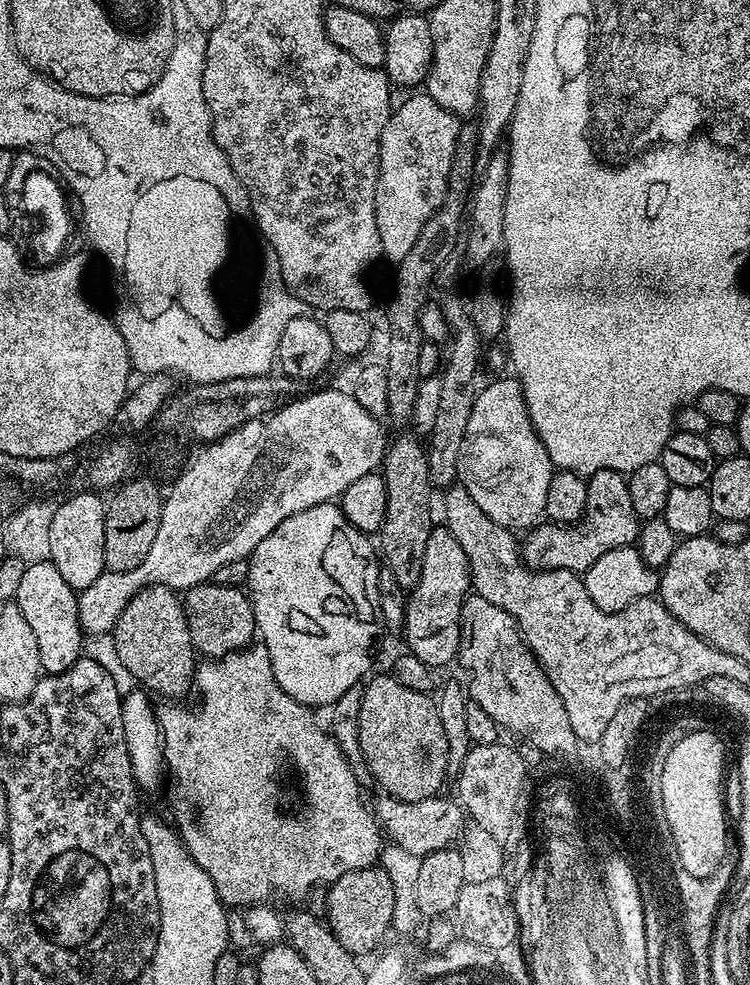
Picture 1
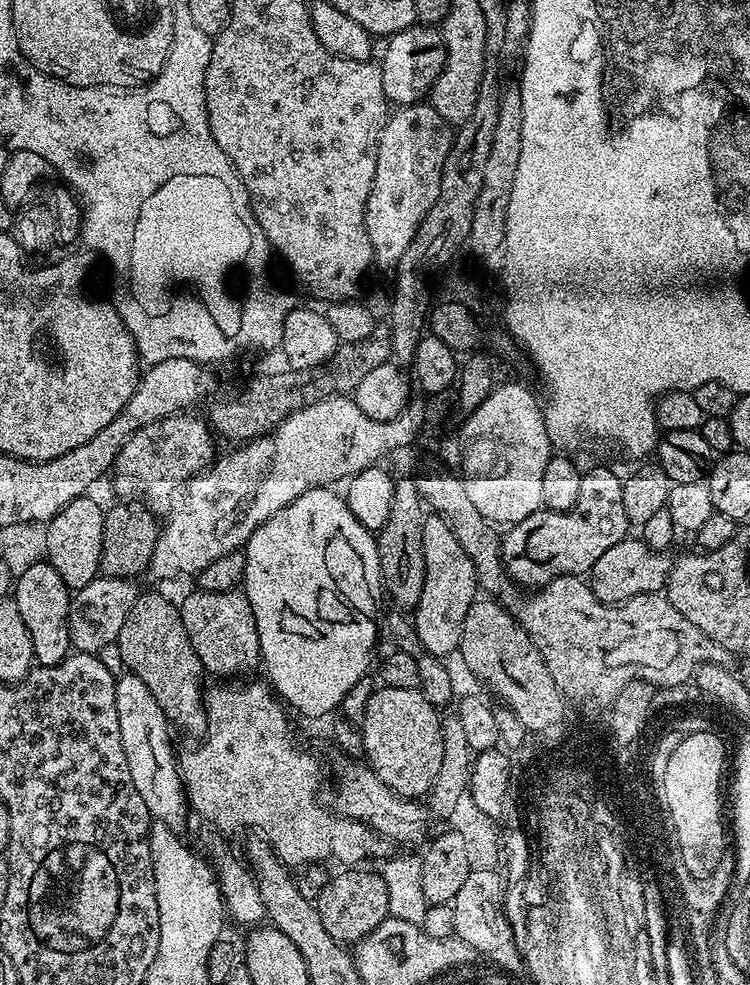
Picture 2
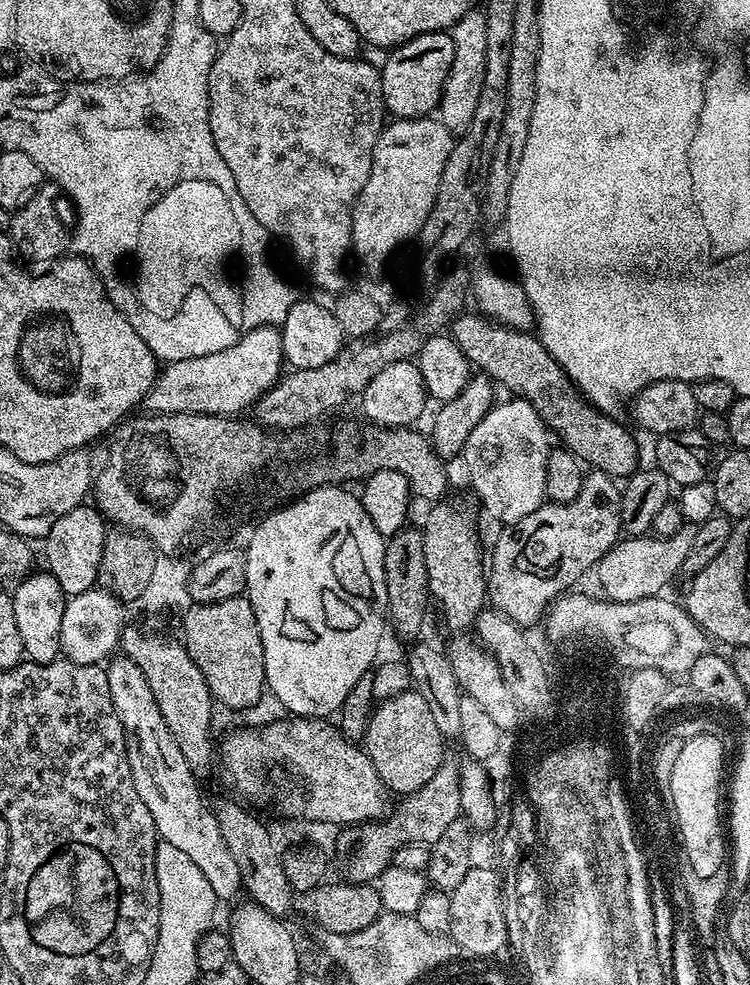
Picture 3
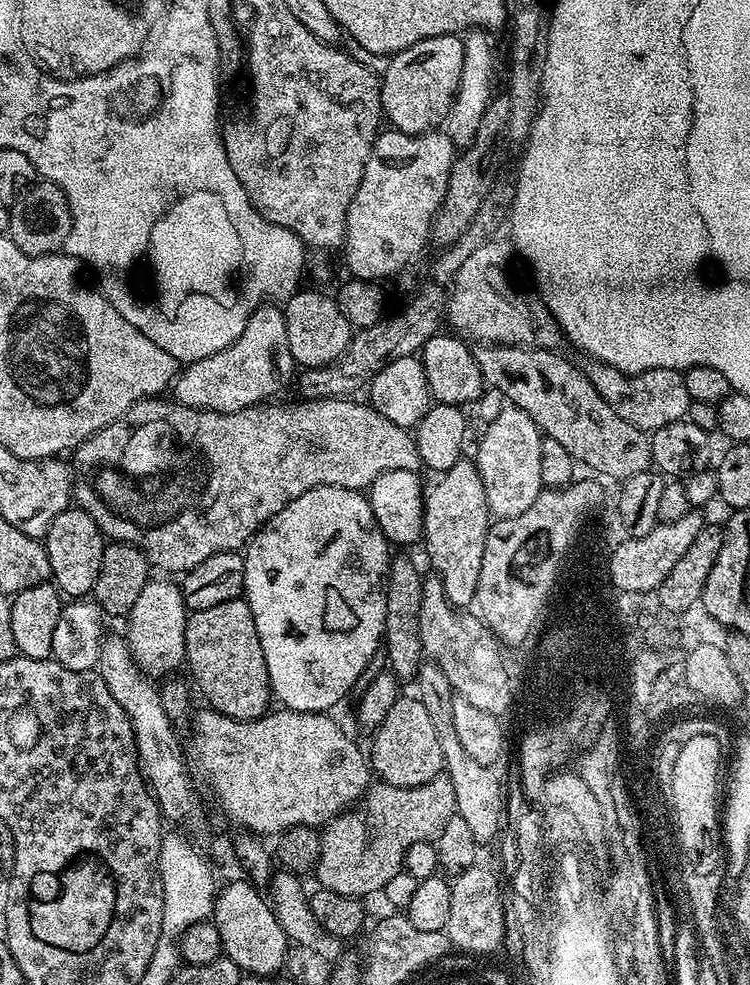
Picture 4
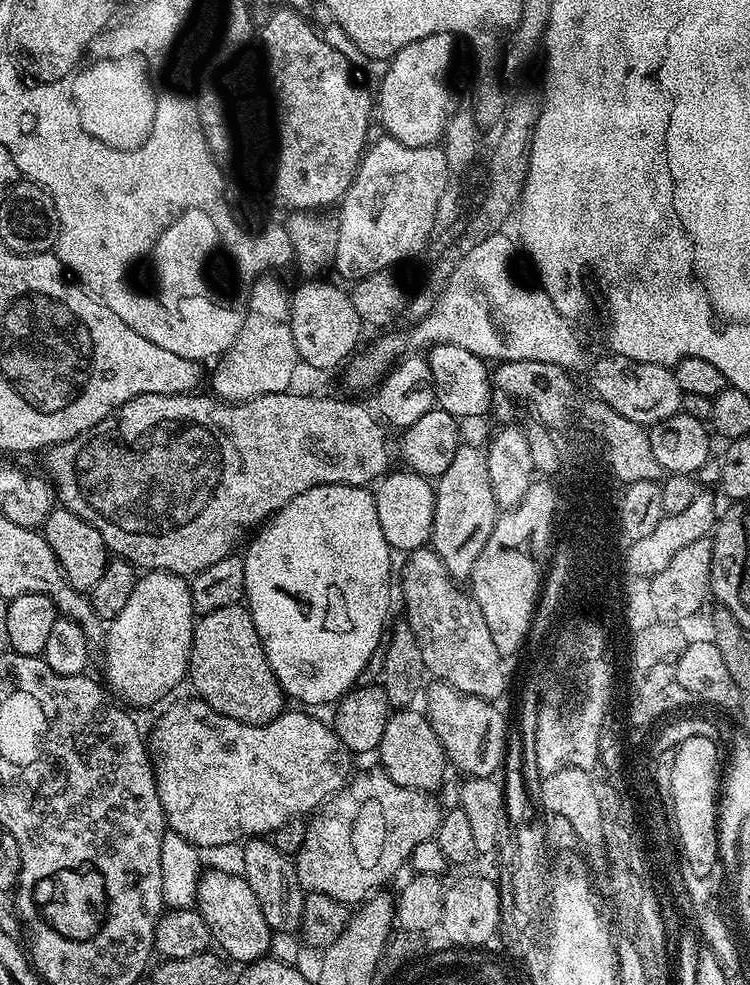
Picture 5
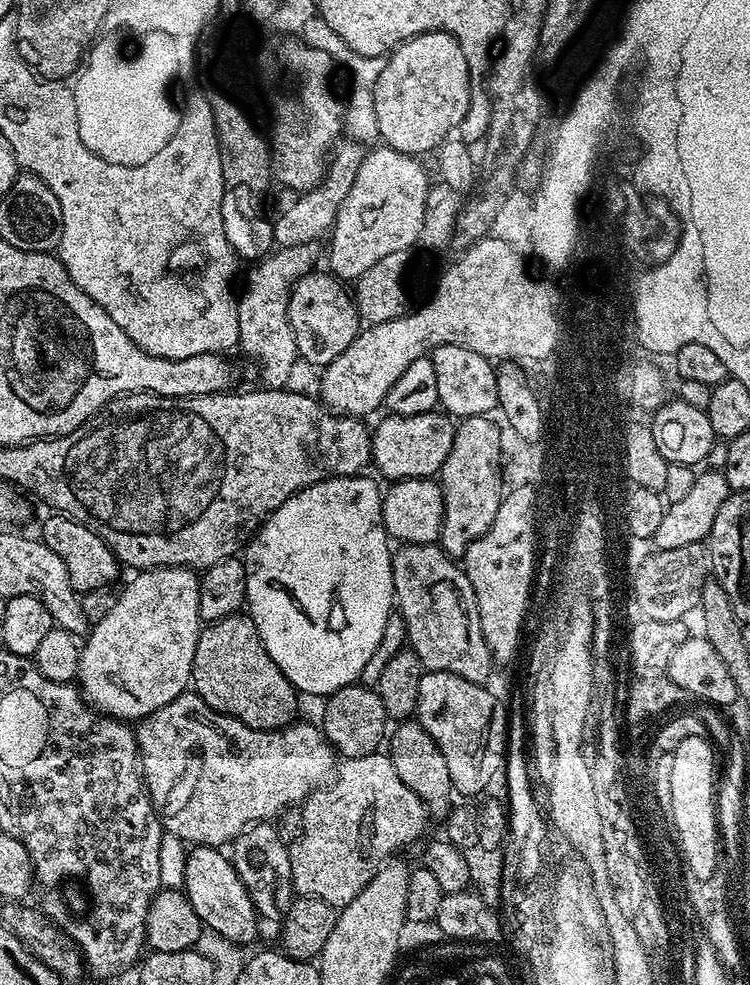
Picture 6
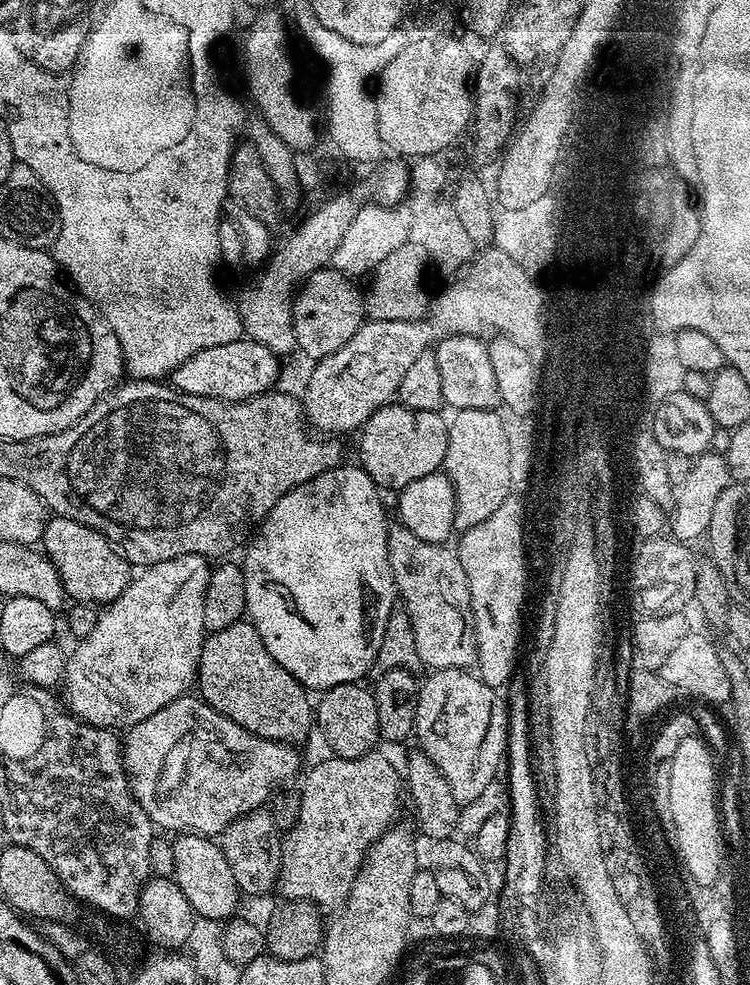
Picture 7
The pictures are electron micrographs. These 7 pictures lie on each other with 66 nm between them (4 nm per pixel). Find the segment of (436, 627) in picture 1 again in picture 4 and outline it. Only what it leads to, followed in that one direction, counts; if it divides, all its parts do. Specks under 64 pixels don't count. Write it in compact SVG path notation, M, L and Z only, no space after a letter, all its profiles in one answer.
M467 458L459 459L438 480L426 492L422 545L428 551L431 571L440 578L446 598L453 607L464 610L476 599L478 573L482 571L482 554L490 527L486 489L475 463Z

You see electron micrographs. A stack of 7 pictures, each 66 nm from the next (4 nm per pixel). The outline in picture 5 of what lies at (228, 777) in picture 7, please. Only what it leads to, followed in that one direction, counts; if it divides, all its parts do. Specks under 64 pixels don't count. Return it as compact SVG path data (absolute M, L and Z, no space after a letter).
M191 698L192 700L184 700L181 704L172 704L168 709L165 710L164 713L160 716L160 721L157 722L156 725L152 728L152 736L156 739L156 752L160 757L155 757L154 760L154 771L156 774L156 789L158 790L158 798L160 799L160 805L162 806L162 810L164 811L164 819L166 821L167 827L171 829L173 832L177 832L179 836L182 838L186 838L190 841L190 843L196 845L197 848L201 850L207 850L207 848L224 848L227 844L232 844L235 840L243 841L245 838L260 838L265 834L272 834L268 832L276 832L280 827L283 826L284 823L287 822L291 816L304 816L307 817L309 814L316 811L317 808L320 807L321 804L324 803L325 800L330 799L335 792L339 792L341 788L347 785L350 777L353 775L354 769L352 769L352 760L354 760L353 753L349 752L348 747L340 741L339 738L336 737L336 729L335 727L323 724L322 721L319 720L316 716L307 716L304 712L291 712L291 710L285 710L281 712L278 718L274 718L268 724L244 724L240 720L235 720L234 718L226 718L222 714L218 714L215 712L213 708L210 707L206 701L201 700L199 698Z

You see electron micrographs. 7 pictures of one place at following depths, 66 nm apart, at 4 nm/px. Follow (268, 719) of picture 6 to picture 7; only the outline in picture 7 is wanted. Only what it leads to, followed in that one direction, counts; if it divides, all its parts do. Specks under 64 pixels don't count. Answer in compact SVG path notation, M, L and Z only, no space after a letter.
M247 619L234 622L226 626L226 630L218 630L205 639L200 666L196 669L195 683L198 688L200 684L198 695L201 700L206 701L215 712L221 712L226 718L238 722L238 726L250 730L255 736L296 746L299 745L299 740L307 738L308 731L313 731L314 704L311 699L308 701L309 693L283 666L274 662L258 630Z

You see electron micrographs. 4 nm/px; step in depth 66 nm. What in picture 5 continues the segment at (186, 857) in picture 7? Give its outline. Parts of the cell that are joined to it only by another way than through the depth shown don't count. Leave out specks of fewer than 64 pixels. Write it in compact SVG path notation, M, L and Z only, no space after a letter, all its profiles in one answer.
M205 871L198 882L195 907L206 922L215 947L220 947L219 951L229 961L237 960L240 966L247 966L269 955L268 947L272 944L274 933L263 917L258 899L243 875Z

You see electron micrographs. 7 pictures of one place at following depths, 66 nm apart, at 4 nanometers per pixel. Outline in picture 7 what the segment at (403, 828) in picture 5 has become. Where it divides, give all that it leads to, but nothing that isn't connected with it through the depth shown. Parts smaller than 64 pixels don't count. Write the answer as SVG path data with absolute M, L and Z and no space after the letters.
M373 750L365 756L349 760L337 755L333 755L331 759L314 765L300 788L300 809L296 812L296 821L282 840L278 881L278 891L280 890L284 900L308 900L321 910L336 910L348 901L354 878L358 878L360 867L364 865L372 843L397 823L396 811L400 808L400 792L402 796L401 773L400 776L396 773L395 766L380 750Z

